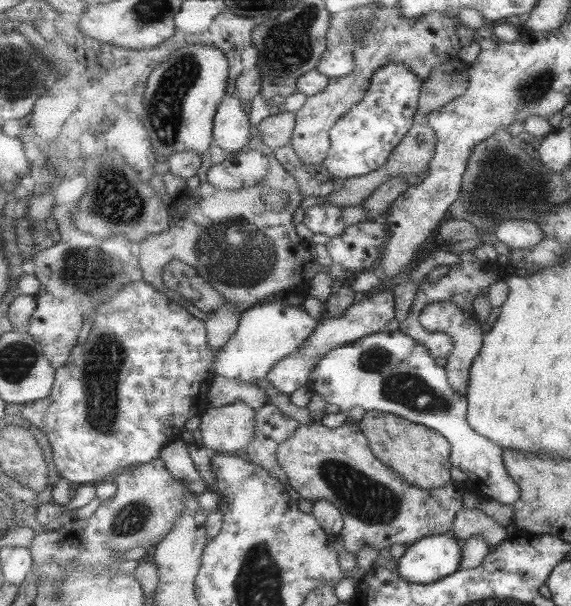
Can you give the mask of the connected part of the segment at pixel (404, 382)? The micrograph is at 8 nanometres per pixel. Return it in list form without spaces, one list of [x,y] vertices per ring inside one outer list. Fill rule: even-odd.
[[[394,326],[387,332],[367,335],[347,345],[343,345],[329,353],[325,358],[315,364],[310,374],[308,383],[310,388],[319,393],[321,398],[331,405],[338,405],[340,411],[347,413],[355,406],[365,408],[367,412],[394,413],[399,417],[419,425],[440,431],[452,445],[452,465],[467,475],[466,485],[477,492],[481,498],[494,499],[503,504],[515,505],[521,498],[521,487],[511,477],[504,459],[504,448],[495,445],[494,441],[477,433],[468,421],[467,413],[469,399],[459,395],[448,380],[448,372],[444,367],[439,367],[431,351],[421,345],[417,339],[403,333]]]

